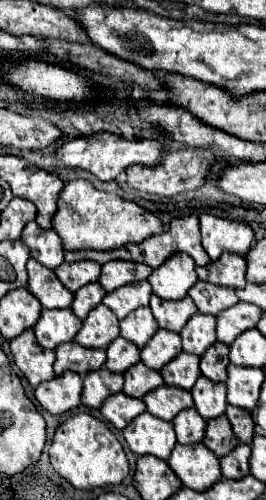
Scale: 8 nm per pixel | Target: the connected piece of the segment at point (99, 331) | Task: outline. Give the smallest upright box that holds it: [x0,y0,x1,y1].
[75,303,119,349]

